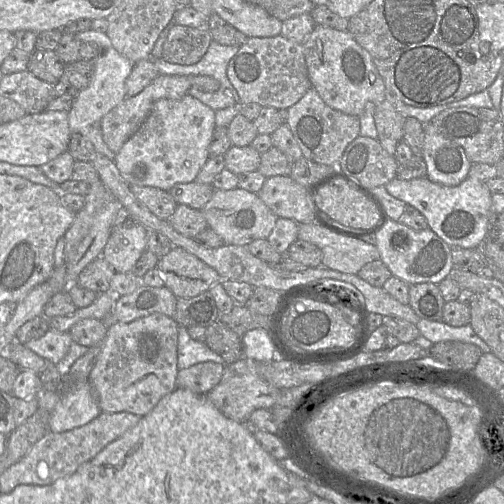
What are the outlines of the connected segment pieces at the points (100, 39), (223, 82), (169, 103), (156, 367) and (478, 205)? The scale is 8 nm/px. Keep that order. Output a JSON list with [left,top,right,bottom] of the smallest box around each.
[[68,30,135,133],[153,40,241,98],[115,94,216,191],[88,313,178,417],[385,176,494,248]]

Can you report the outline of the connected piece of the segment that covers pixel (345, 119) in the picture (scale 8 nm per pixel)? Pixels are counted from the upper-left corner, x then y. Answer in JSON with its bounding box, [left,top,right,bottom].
[288,87,360,166]

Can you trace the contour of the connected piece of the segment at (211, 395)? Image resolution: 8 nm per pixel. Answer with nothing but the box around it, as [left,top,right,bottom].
[207,357,281,423]

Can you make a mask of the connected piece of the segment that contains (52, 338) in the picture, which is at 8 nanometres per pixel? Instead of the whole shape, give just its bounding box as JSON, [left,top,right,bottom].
[24,329,73,365]

